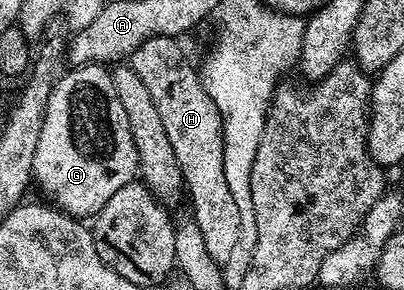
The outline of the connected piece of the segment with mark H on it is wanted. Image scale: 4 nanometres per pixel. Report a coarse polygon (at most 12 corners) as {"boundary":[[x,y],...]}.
{"boundary":[[171,37],[130,54],[166,128],[208,254],[231,258],[242,209],[224,121]]}

